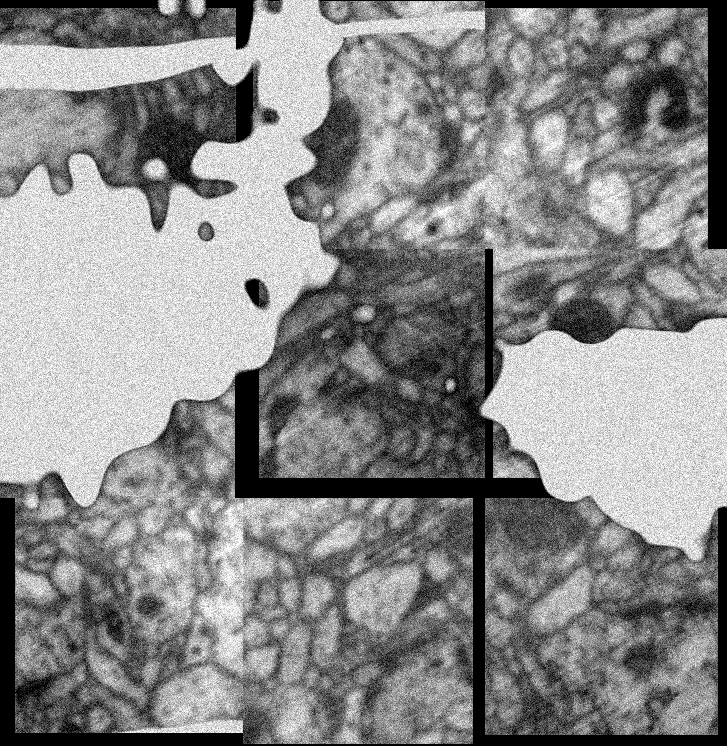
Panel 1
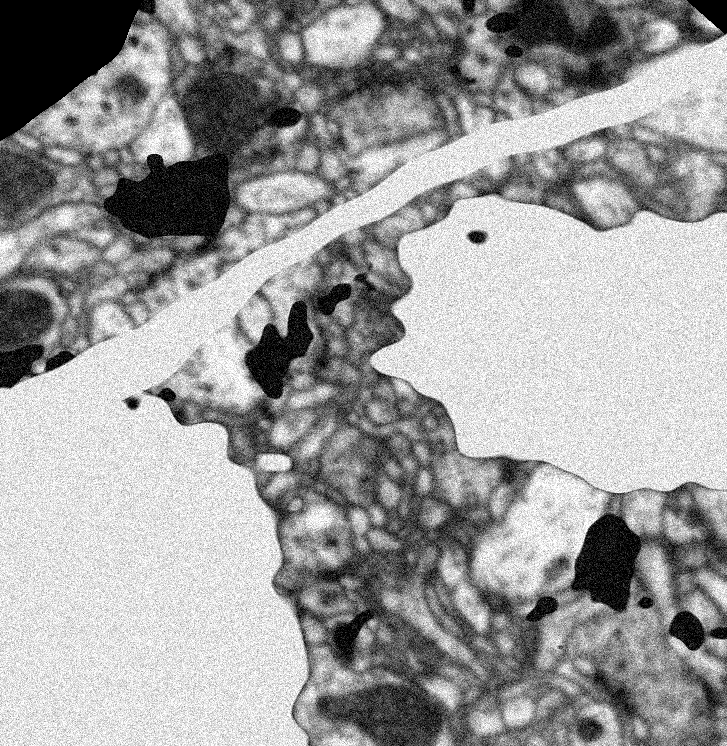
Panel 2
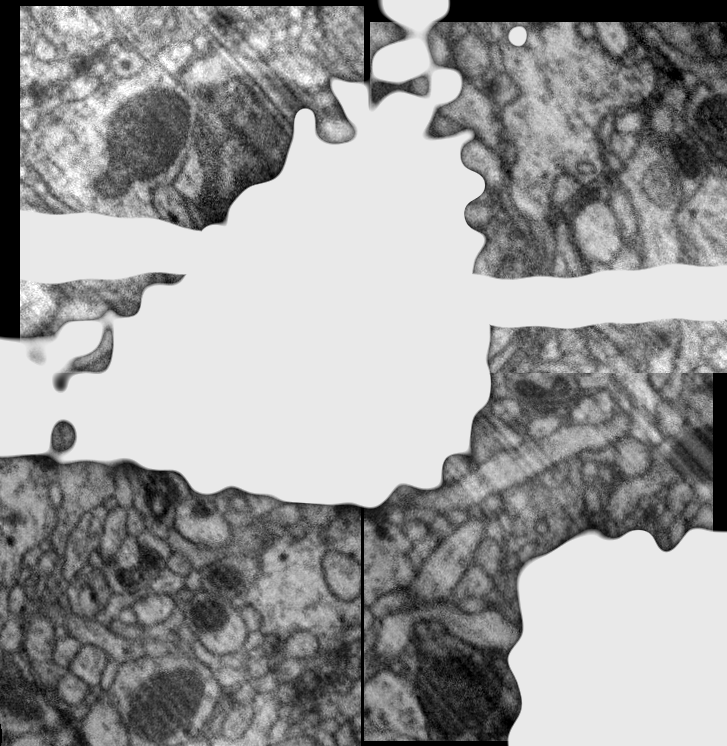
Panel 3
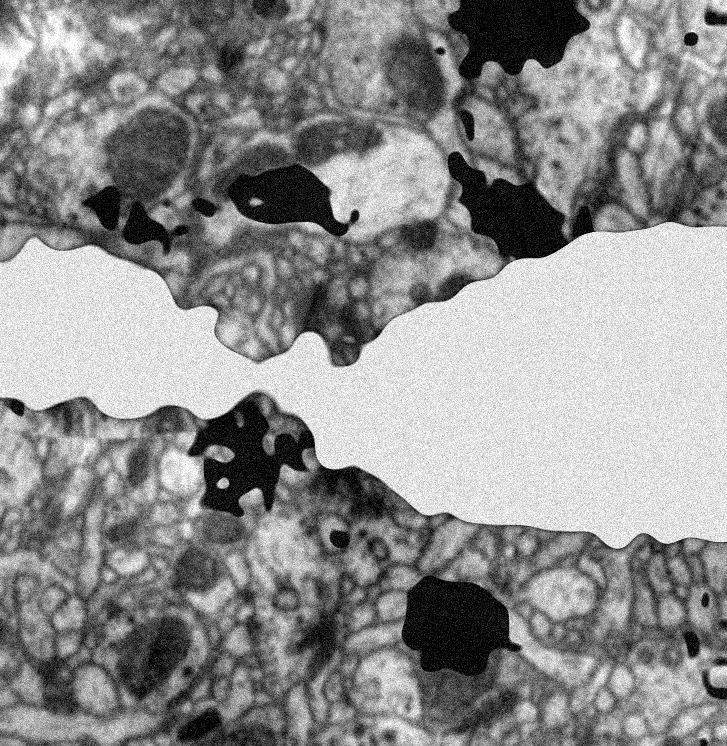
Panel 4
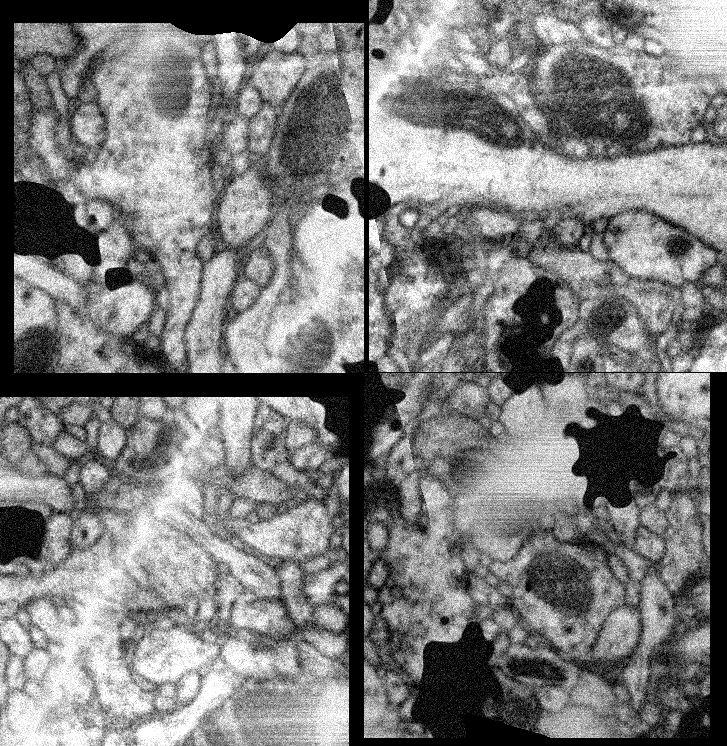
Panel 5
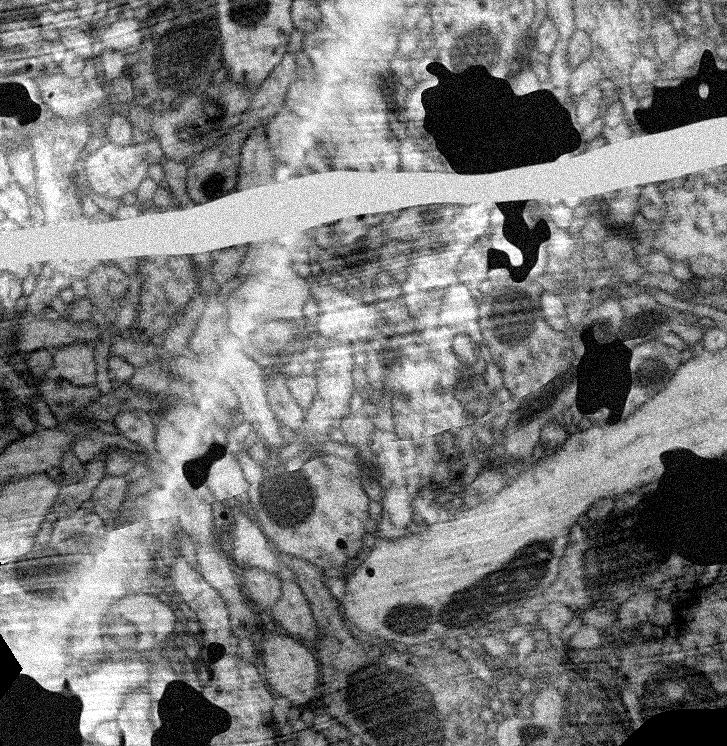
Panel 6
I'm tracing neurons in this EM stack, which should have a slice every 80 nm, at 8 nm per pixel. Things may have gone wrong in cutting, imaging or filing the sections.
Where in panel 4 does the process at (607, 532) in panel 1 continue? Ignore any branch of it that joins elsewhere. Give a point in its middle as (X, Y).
(392, 606)

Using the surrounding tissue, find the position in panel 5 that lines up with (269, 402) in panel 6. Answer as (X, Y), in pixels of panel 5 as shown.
(253, 433)

